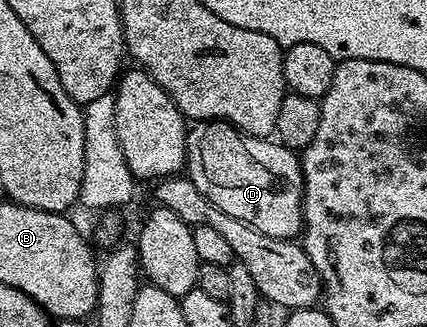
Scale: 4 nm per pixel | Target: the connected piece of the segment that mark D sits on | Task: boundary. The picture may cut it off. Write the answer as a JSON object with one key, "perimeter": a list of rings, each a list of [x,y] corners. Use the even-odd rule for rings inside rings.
{"perimeter":[[[204,121],[195,123],[187,131],[186,176],[225,215],[249,223],[270,237],[295,239],[303,231],[303,167],[301,157],[294,149],[287,149],[278,140],[248,137],[226,121]]]}

